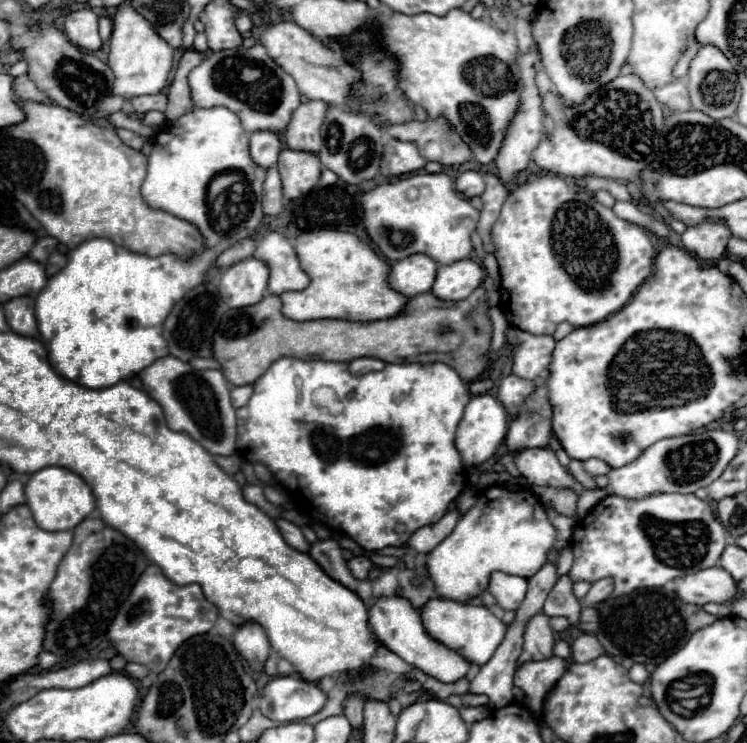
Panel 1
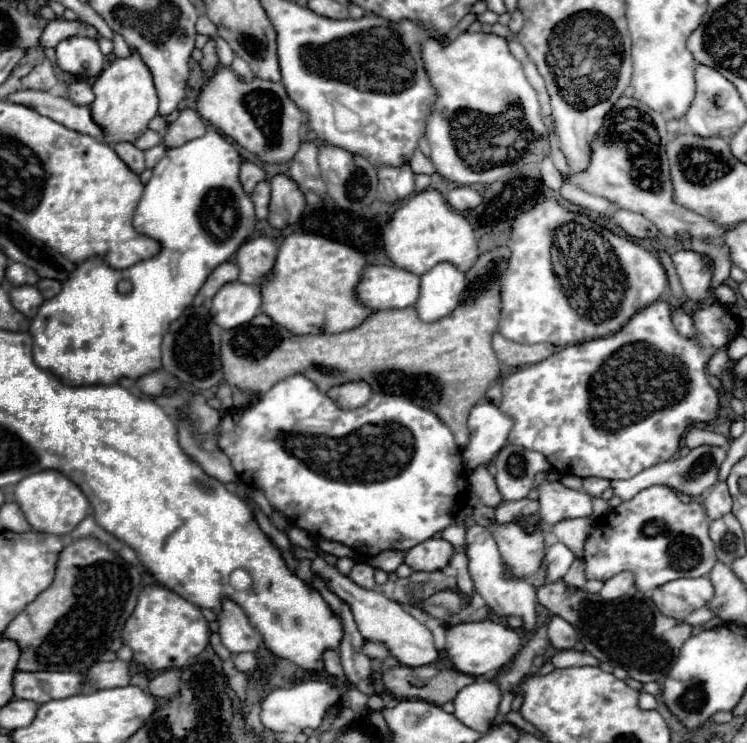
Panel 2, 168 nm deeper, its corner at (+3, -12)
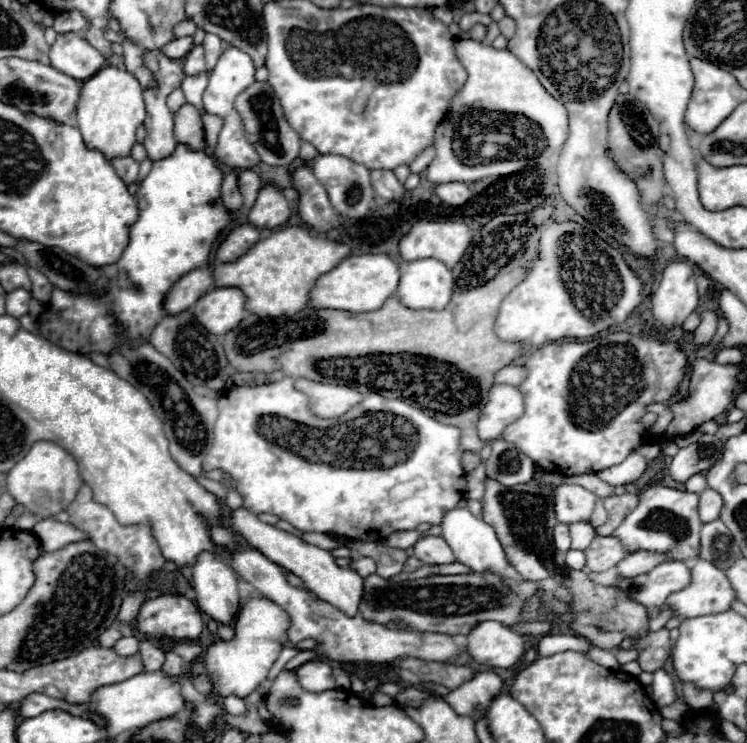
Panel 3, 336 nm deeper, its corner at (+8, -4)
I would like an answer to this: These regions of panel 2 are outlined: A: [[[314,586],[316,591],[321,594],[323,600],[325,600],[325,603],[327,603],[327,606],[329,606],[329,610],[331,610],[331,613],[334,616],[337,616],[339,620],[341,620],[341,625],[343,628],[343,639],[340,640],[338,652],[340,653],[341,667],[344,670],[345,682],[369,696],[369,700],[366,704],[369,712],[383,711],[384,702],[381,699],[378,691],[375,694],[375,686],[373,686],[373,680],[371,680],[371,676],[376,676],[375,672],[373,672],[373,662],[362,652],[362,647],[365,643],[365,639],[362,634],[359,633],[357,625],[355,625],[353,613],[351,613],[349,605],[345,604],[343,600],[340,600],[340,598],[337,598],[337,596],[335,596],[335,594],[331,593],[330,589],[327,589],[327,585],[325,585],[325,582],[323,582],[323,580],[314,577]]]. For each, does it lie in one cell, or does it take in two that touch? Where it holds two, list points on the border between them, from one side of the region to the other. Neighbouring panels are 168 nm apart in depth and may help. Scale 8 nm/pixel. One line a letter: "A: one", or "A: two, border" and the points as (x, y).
A: one

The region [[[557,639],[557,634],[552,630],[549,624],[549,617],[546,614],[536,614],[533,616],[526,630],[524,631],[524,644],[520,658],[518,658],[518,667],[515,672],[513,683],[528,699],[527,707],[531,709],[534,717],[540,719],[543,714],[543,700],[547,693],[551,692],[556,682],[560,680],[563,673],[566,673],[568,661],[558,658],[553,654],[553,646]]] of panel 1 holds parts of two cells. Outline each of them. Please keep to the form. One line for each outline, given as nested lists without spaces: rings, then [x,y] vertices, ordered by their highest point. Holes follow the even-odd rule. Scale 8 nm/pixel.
[[[544,613],[533,616],[524,631],[524,644],[518,665],[528,661],[546,661],[554,657],[552,648],[556,639],[557,634],[549,624],[549,617]]]
[[[554,657],[546,661],[528,661],[518,665],[513,683],[528,699],[527,707],[534,717],[543,714],[543,700],[556,682],[566,673],[568,661]]]

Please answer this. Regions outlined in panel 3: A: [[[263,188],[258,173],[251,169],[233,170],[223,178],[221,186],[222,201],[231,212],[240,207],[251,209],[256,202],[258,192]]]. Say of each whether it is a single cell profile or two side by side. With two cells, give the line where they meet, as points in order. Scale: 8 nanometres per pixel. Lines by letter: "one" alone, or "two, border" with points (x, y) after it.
A: two, border (240, 171), (237, 179), (243, 206)

